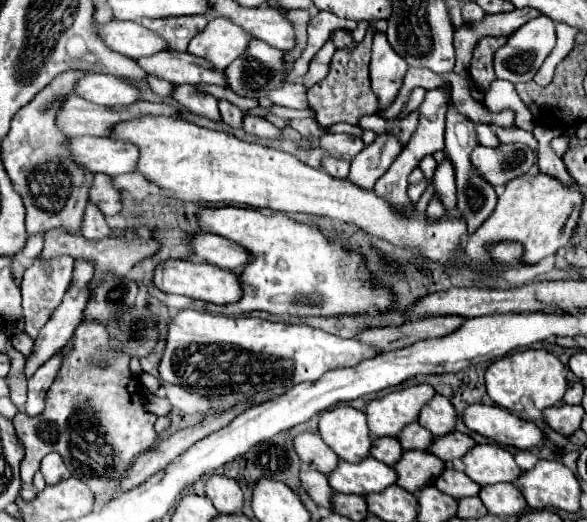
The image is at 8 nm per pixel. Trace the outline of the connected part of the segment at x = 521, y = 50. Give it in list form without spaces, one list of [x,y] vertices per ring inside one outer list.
[[[538,16],[538,18],[530,20],[530,22],[526,22],[512,36],[508,36],[508,42],[504,44],[504,48],[500,48],[494,54],[494,72],[496,72],[496,78],[508,80],[512,84],[530,82],[534,78],[534,74],[538,72],[538,68],[542,66],[542,62],[552,52],[554,44],[556,44],[556,30],[554,30],[554,22],[550,22],[550,18]]]

